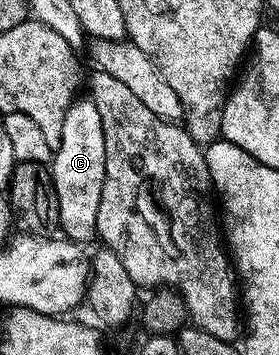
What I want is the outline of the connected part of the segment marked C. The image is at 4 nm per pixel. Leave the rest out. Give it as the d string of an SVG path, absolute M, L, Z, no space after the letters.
M94 98L71 100L63 118L61 141L54 148L49 164L53 188L53 207L59 210L59 227L66 238L80 244L96 238L97 209L103 200L103 182L107 179L107 154L101 113Z

